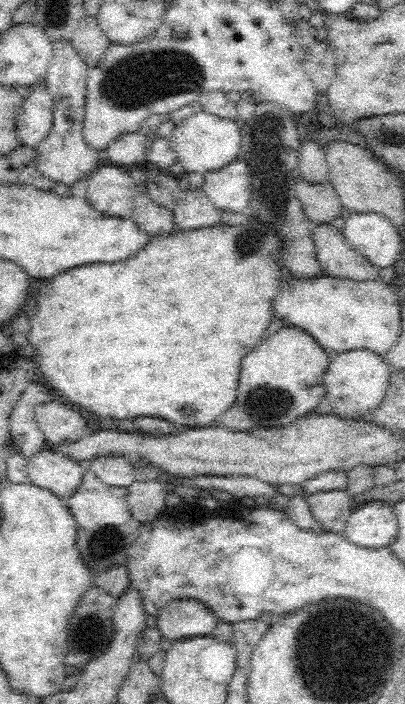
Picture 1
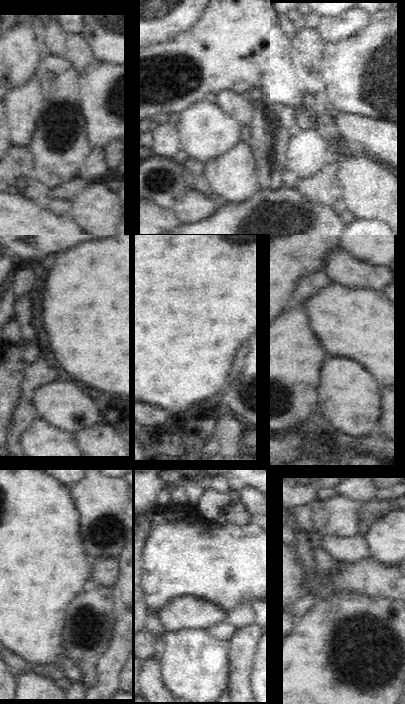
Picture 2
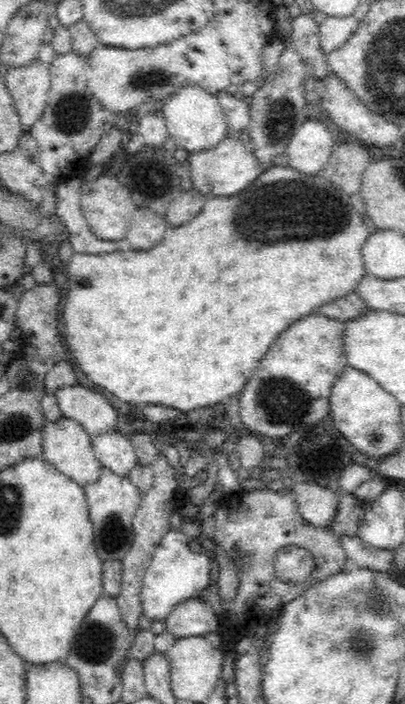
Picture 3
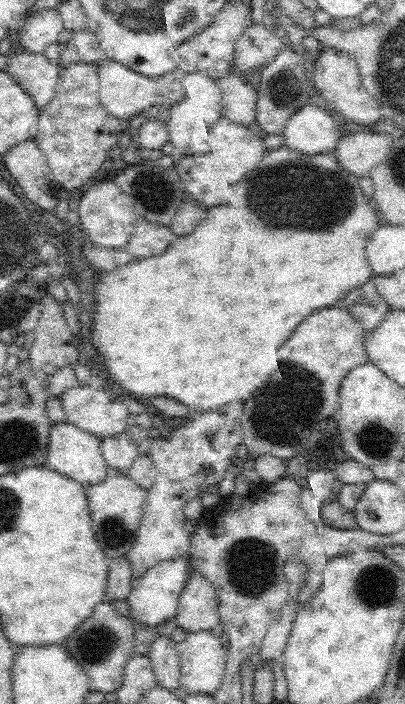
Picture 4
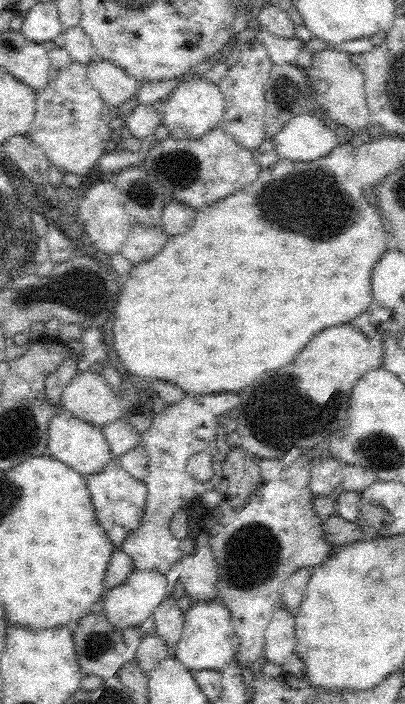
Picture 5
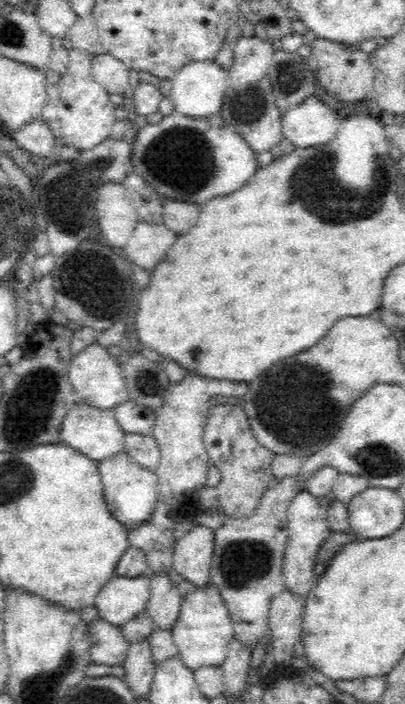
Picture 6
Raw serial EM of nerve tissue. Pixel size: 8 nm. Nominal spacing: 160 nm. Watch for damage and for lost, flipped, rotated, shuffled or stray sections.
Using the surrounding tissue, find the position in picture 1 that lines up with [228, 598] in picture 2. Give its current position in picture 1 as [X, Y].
[233, 601]

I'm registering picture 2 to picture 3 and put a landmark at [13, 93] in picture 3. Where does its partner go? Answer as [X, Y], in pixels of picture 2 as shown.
[8, 99]

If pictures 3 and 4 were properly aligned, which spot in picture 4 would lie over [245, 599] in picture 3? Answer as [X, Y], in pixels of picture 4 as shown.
[253, 601]

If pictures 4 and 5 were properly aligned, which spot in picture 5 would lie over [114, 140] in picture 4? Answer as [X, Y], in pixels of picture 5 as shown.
[107, 137]

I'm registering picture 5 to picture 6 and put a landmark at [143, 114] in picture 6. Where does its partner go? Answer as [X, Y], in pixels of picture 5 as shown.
[138, 121]

